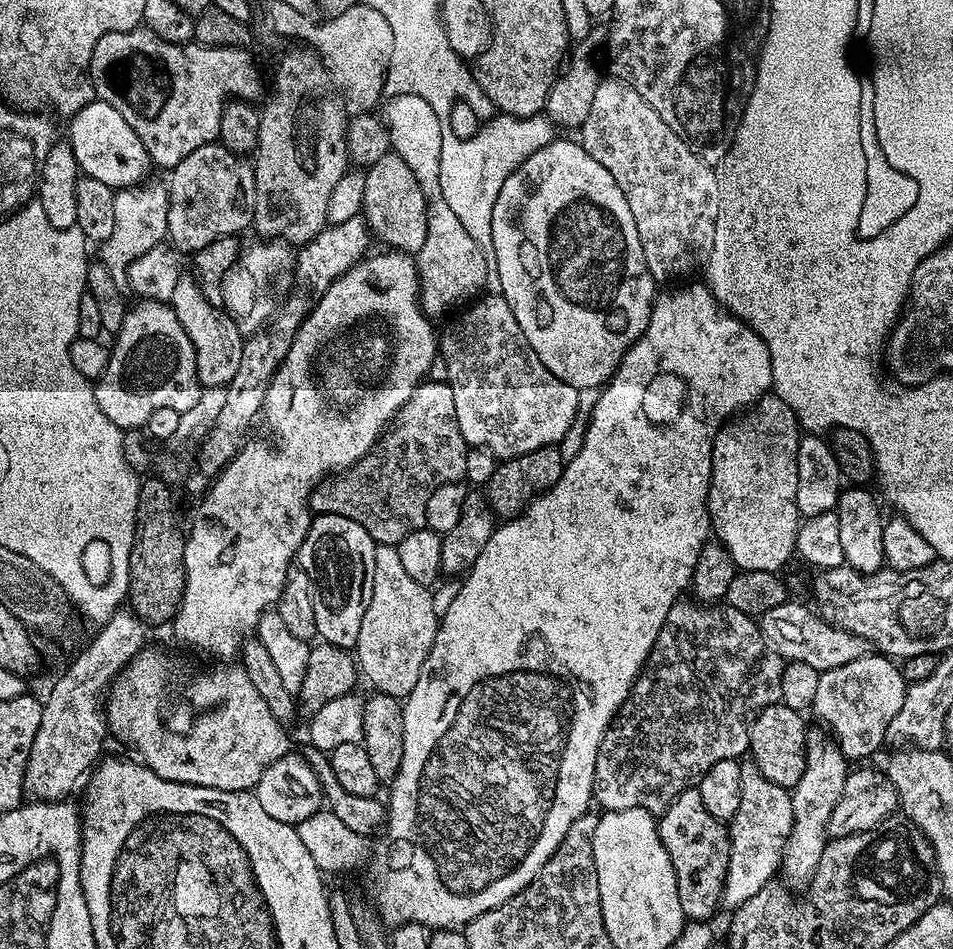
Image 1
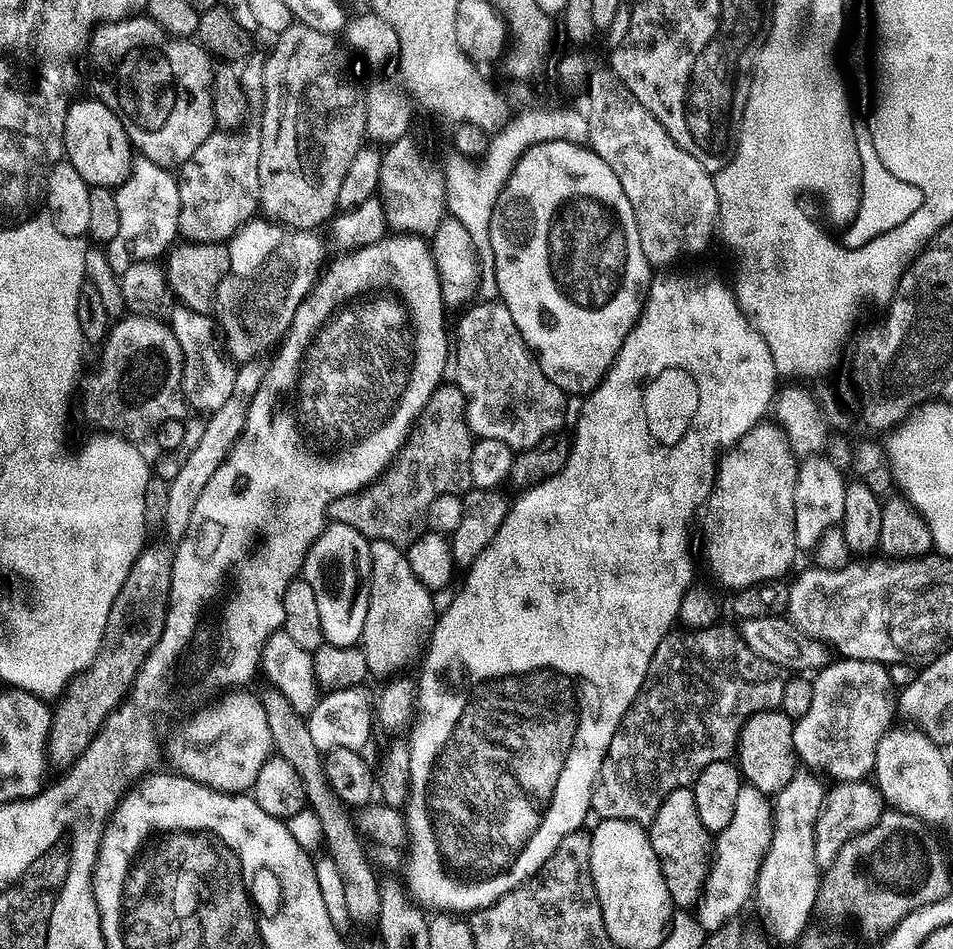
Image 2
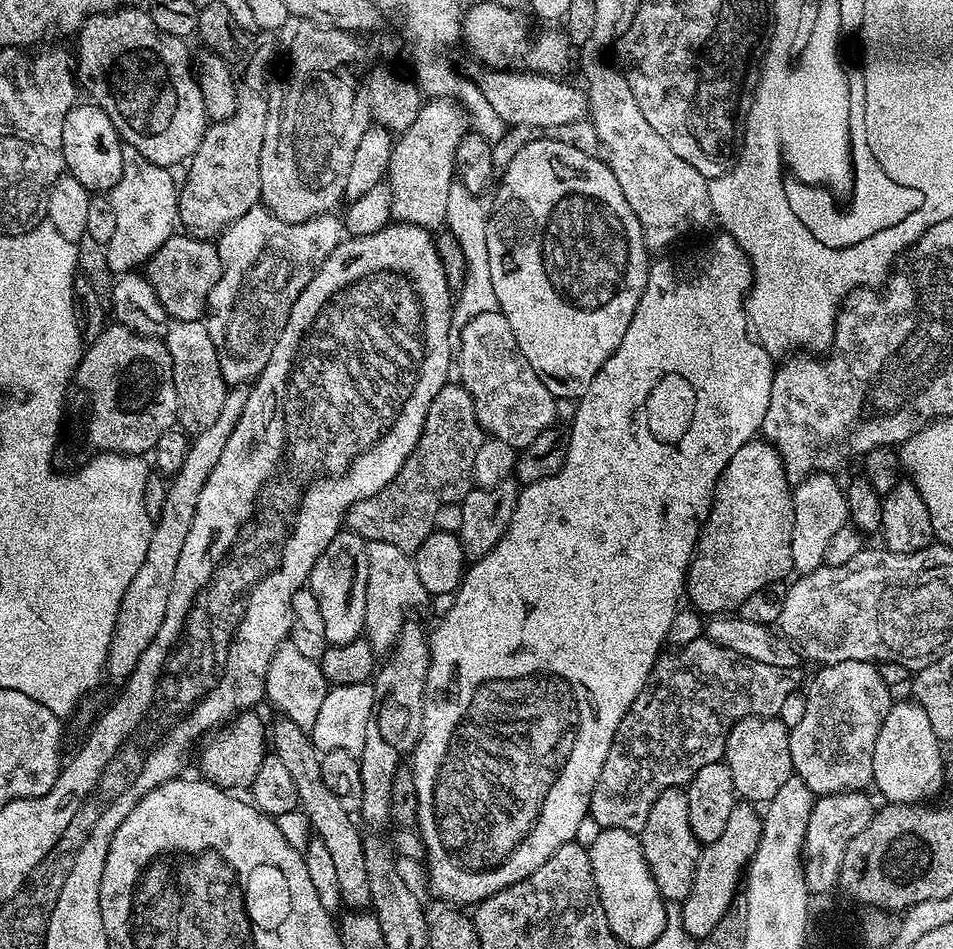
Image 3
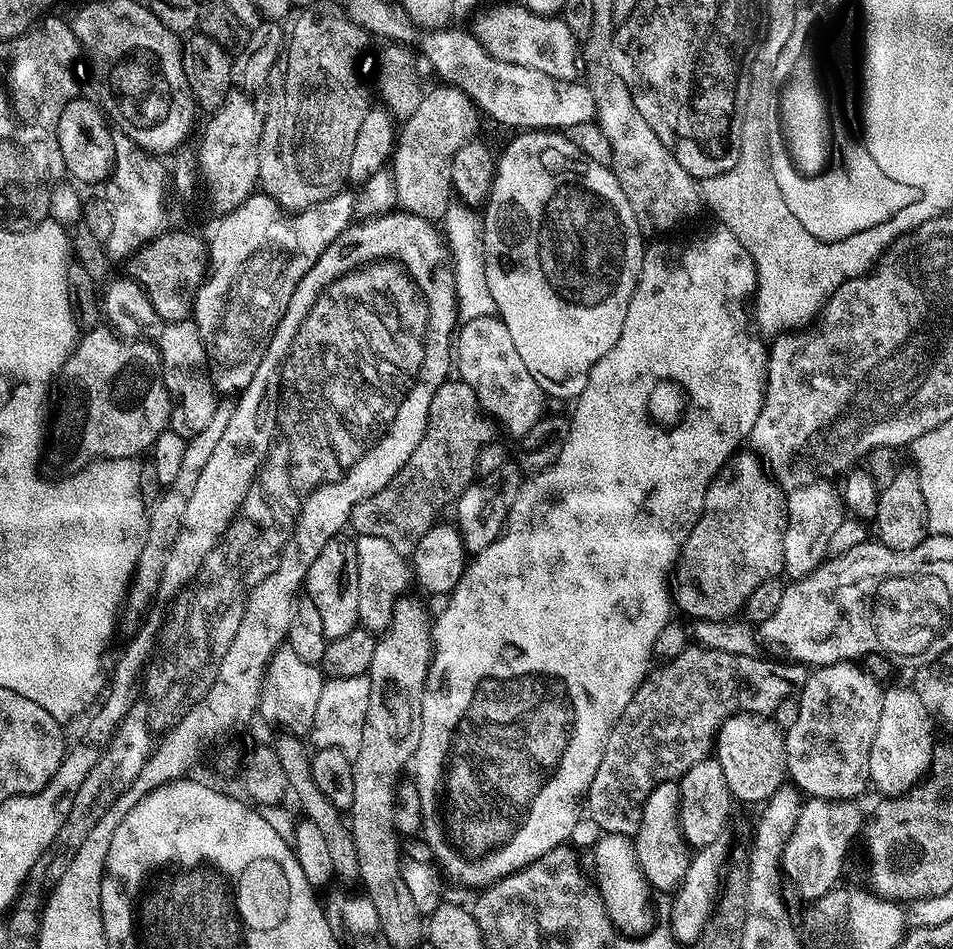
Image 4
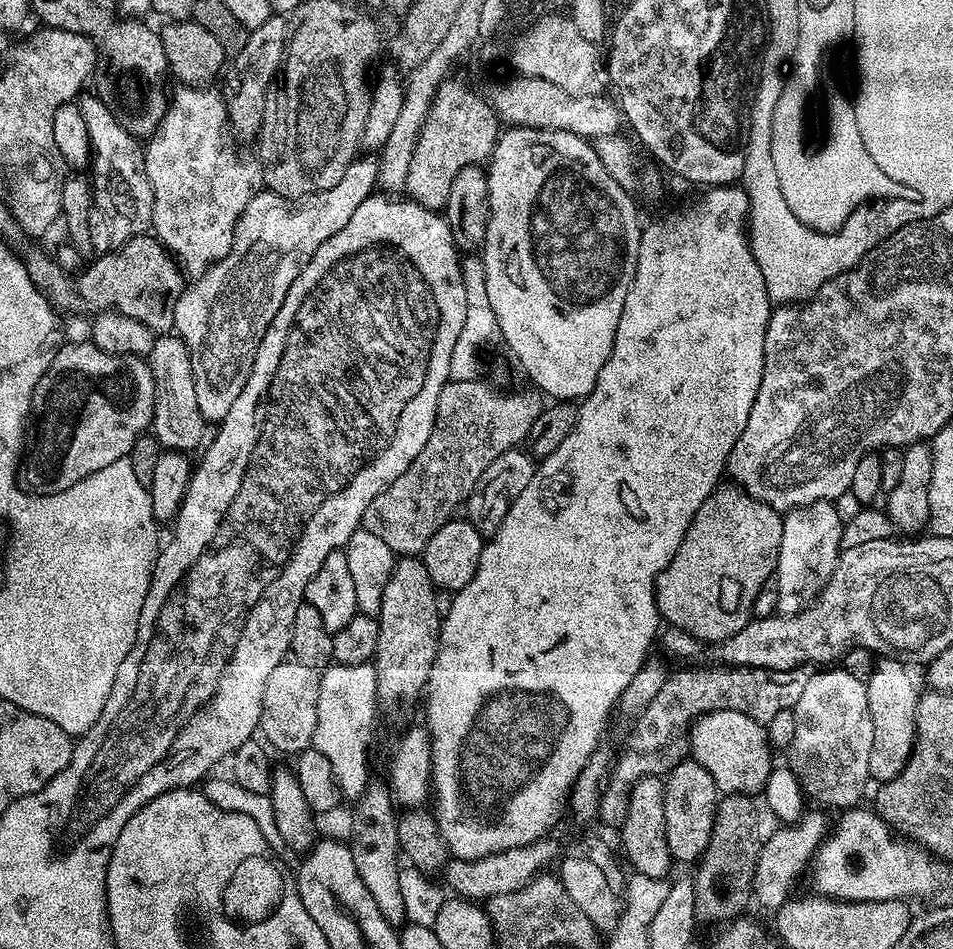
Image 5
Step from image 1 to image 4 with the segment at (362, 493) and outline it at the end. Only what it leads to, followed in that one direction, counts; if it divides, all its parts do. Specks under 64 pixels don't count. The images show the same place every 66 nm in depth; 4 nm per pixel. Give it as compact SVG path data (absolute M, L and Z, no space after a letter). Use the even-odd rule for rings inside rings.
M459 378L445 380L442 386L438 386L438 390L430 402L428 425L424 431L422 442L418 442L414 454L410 454L410 458L406 462L406 466L402 466L402 470L398 470L396 477L385 488L378 490L378 494L358 502L352 508L351 531L354 530L353 533L356 536L382 538L386 542L390 542L390 546L394 546L394 550L398 550L398 554L402 554L406 558L411 557L419 540L422 539L422 534L426 534L426 530L430 530L432 525L437 523L439 516L436 515L447 504L449 507L450 498L461 496L472 485L473 480L477 479L480 455L484 447L493 443L495 436L492 435L496 430L498 432L493 417L489 416L484 407L480 405L471 386Z

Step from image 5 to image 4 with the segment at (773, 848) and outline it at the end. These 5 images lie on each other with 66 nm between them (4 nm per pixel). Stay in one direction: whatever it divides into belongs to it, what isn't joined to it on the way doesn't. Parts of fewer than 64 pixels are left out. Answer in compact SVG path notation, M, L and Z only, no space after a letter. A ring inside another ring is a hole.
M808 798L801 803L798 822L790 834L784 846L782 855L782 872L788 875L790 883L796 887L796 892L805 902L813 902L825 895L827 892L836 888L841 883L840 870L844 866L844 858L856 836L864 826L862 814L857 807L858 804L847 800L818 800Z

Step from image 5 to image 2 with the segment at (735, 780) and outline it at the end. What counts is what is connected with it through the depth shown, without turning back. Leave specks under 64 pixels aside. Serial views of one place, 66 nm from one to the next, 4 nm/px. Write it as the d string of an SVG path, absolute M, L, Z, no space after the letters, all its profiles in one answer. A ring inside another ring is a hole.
M779 710L754 714L740 731L738 767L741 777L747 783L753 784L759 792L781 792L786 782L790 782L790 778L794 778L798 770L798 757L794 746L794 721Z

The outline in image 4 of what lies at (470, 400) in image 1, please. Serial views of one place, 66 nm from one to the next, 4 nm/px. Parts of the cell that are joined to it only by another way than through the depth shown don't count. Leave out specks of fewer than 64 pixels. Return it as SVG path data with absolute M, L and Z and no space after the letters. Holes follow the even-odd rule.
M489 314L489 316L476 316L473 320L466 321L465 324L463 321L462 327L454 336L454 368L455 371L456 368L460 371L457 372L459 379L474 390L474 394L485 412L495 418L502 428L504 426L510 435L516 436L516 438L524 437L530 430L530 426L534 426L534 422L538 422L540 417L545 415L546 393L540 389L538 382L534 382L530 370L526 370L526 362L522 362L518 350L514 350L510 330L506 330L506 326L499 316Z

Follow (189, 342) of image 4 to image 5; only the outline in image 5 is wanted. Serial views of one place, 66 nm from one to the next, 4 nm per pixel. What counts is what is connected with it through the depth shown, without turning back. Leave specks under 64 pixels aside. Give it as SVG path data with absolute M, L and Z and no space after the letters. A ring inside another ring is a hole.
M175 334L157 335L153 349L146 359L156 383L156 405L152 415L151 431L161 449L186 453L191 453L192 448L199 449L206 421L198 410L198 394L194 390L194 370L190 366L190 354L186 346Z

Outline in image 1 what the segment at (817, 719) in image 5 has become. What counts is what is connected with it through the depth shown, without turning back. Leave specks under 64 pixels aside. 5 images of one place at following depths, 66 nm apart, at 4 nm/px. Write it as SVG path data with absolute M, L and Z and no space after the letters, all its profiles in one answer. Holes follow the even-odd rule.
M871 654L872 656L860 656L849 658L844 666L837 666L833 669L826 669L821 672L818 678L818 694L814 694L812 708L822 719L828 723L828 728L833 732L834 743L844 755L845 760L864 762L867 756L872 756L879 750L880 746L885 745L884 735L894 722L894 714L902 710L902 702L906 691L906 679L902 673L896 669L897 661L883 654Z

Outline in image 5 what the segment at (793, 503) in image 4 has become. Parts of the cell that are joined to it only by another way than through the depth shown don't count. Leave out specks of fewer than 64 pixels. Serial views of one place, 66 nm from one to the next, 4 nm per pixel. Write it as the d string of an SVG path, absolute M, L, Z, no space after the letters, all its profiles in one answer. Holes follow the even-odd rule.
M819 500L794 508L784 516L782 546L778 554L774 583L778 590L776 612L782 616L797 616L819 596L834 570L842 551L840 539L844 520L835 503Z

